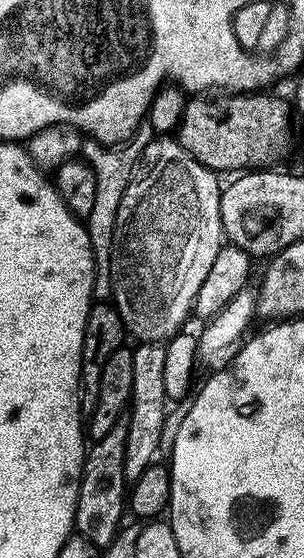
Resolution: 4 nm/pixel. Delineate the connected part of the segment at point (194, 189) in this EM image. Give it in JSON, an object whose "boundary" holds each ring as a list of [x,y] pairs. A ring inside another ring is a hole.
{"boundary":[[[160,135],[152,141],[140,153],[140,162],[136,165],[136,174],[133,172],[128,179],[128,185],[122,195],[122,203],[118,207],[116,216],[116,227],[114,230],[114,244],[112,249],[112,297],[111,300],[120,312],[120,318],[125,330],[129,334],[136,336],[137,342],[159,341],[167,342],[185,328],[184,320],[194,313],[198,287],[206,280],[206,275],[210,275],[210,267],[214,267],[214,259],[218,259],[218,251],[225,244],[226,238],[222,227],[222,215],[220,214],[220,190],[222,181],[213,170],[207,169],[202,163],[198,163],[186,150],[180,146],[179,140],[172,135]]]}

